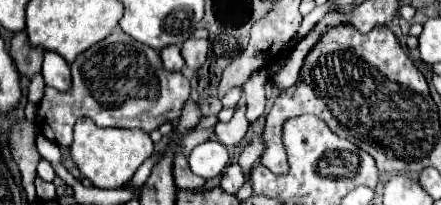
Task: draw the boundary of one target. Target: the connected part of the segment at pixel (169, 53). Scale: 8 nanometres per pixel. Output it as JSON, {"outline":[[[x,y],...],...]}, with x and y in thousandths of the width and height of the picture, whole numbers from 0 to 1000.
{"outline":[[[381,220],[363,249],[363,278],[372,298],[372,337],[381,346],[408,346],[417,327],[417,288],[408,268],[408,239],[399,220]]]}

